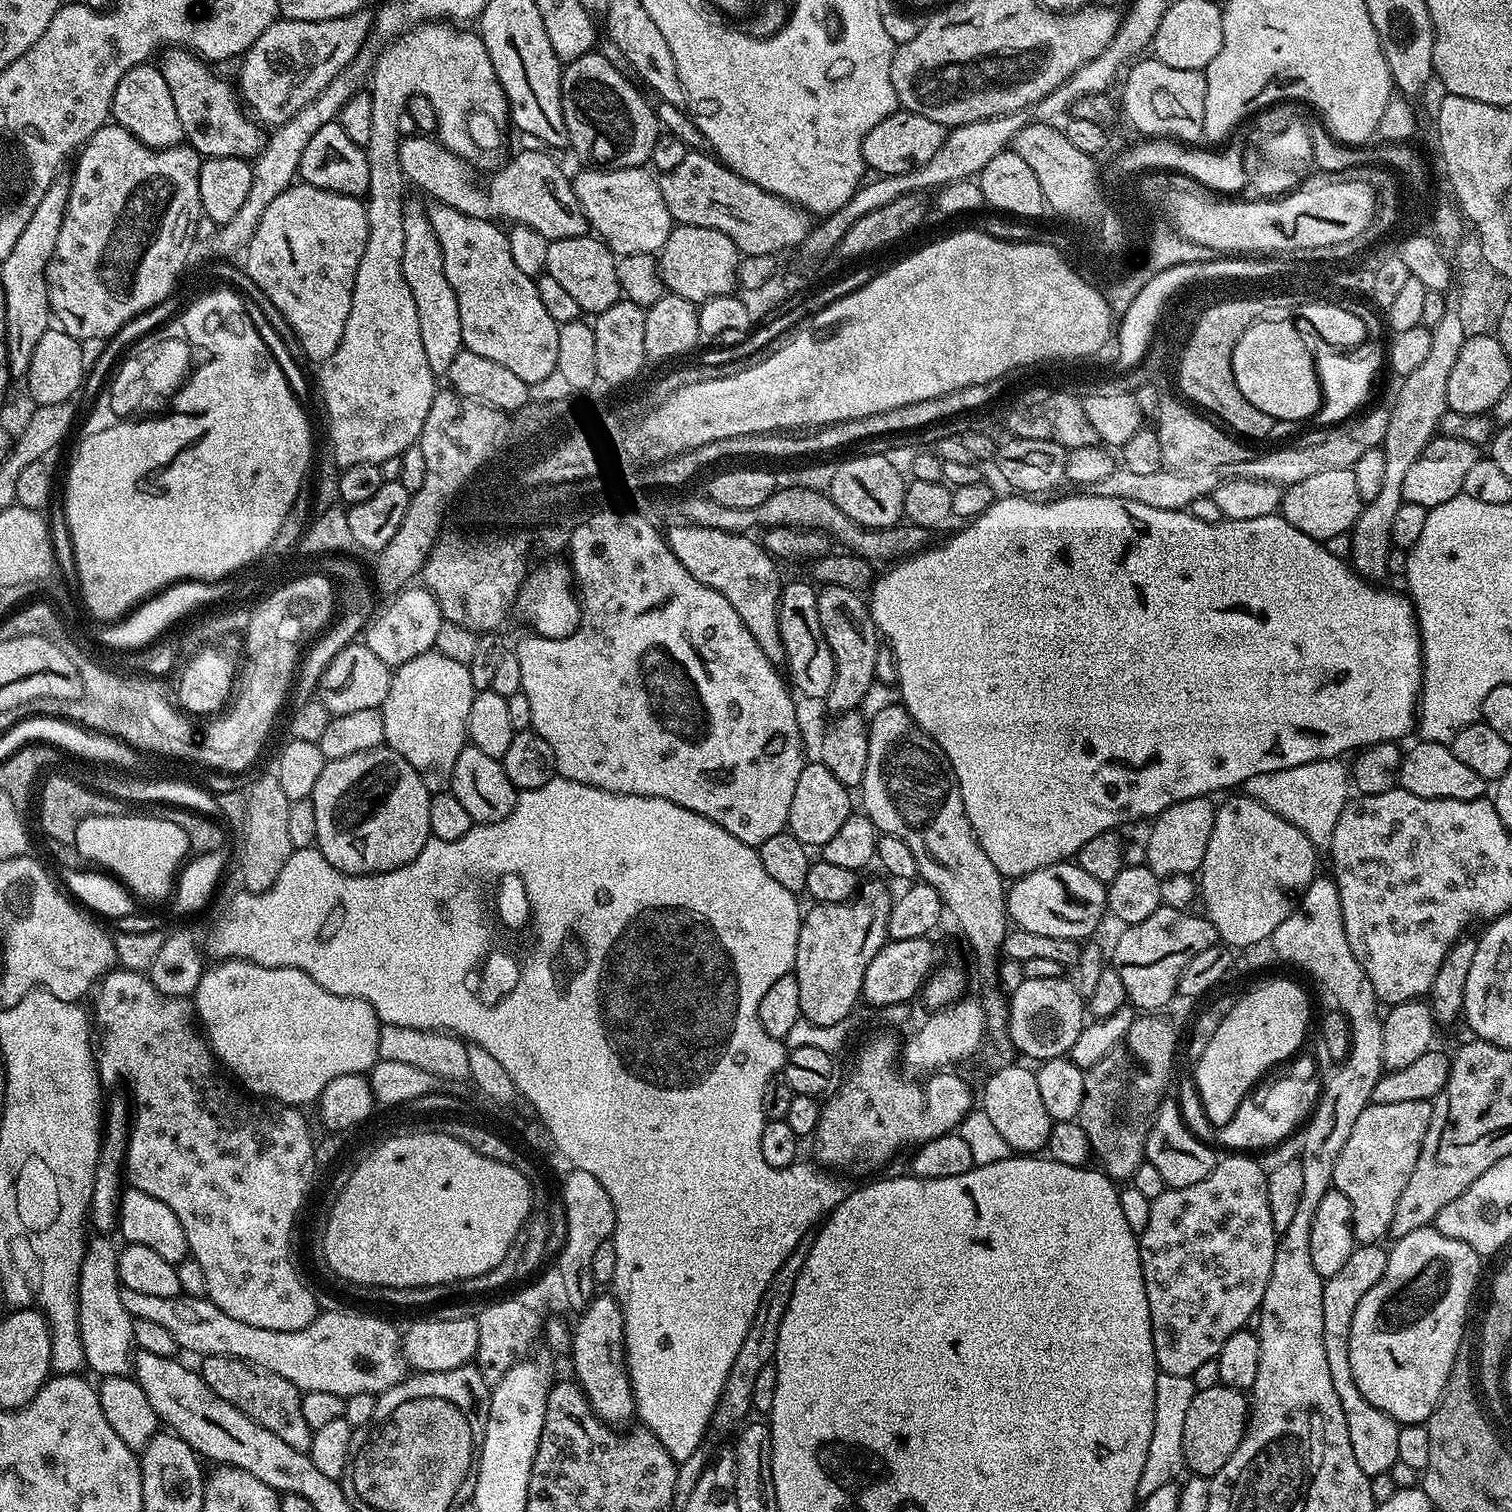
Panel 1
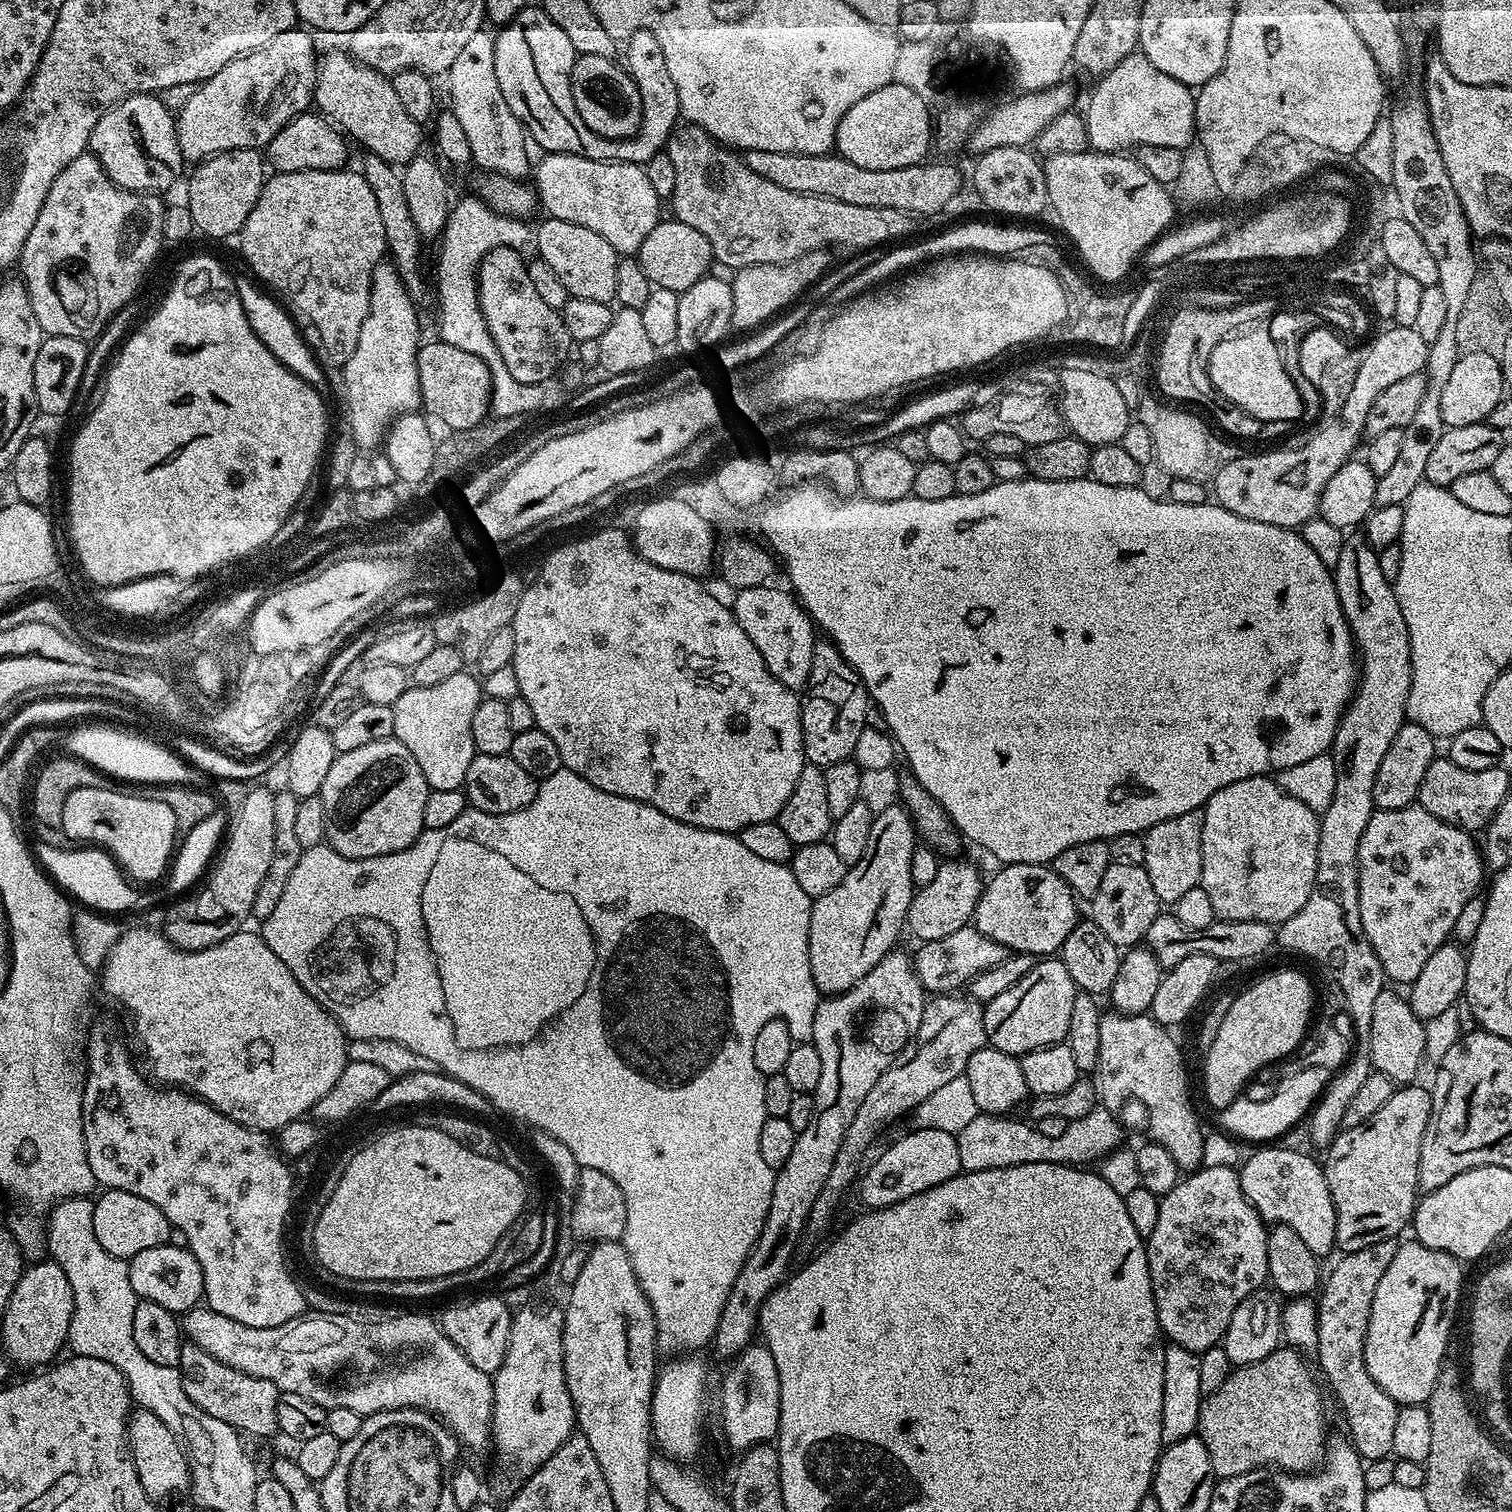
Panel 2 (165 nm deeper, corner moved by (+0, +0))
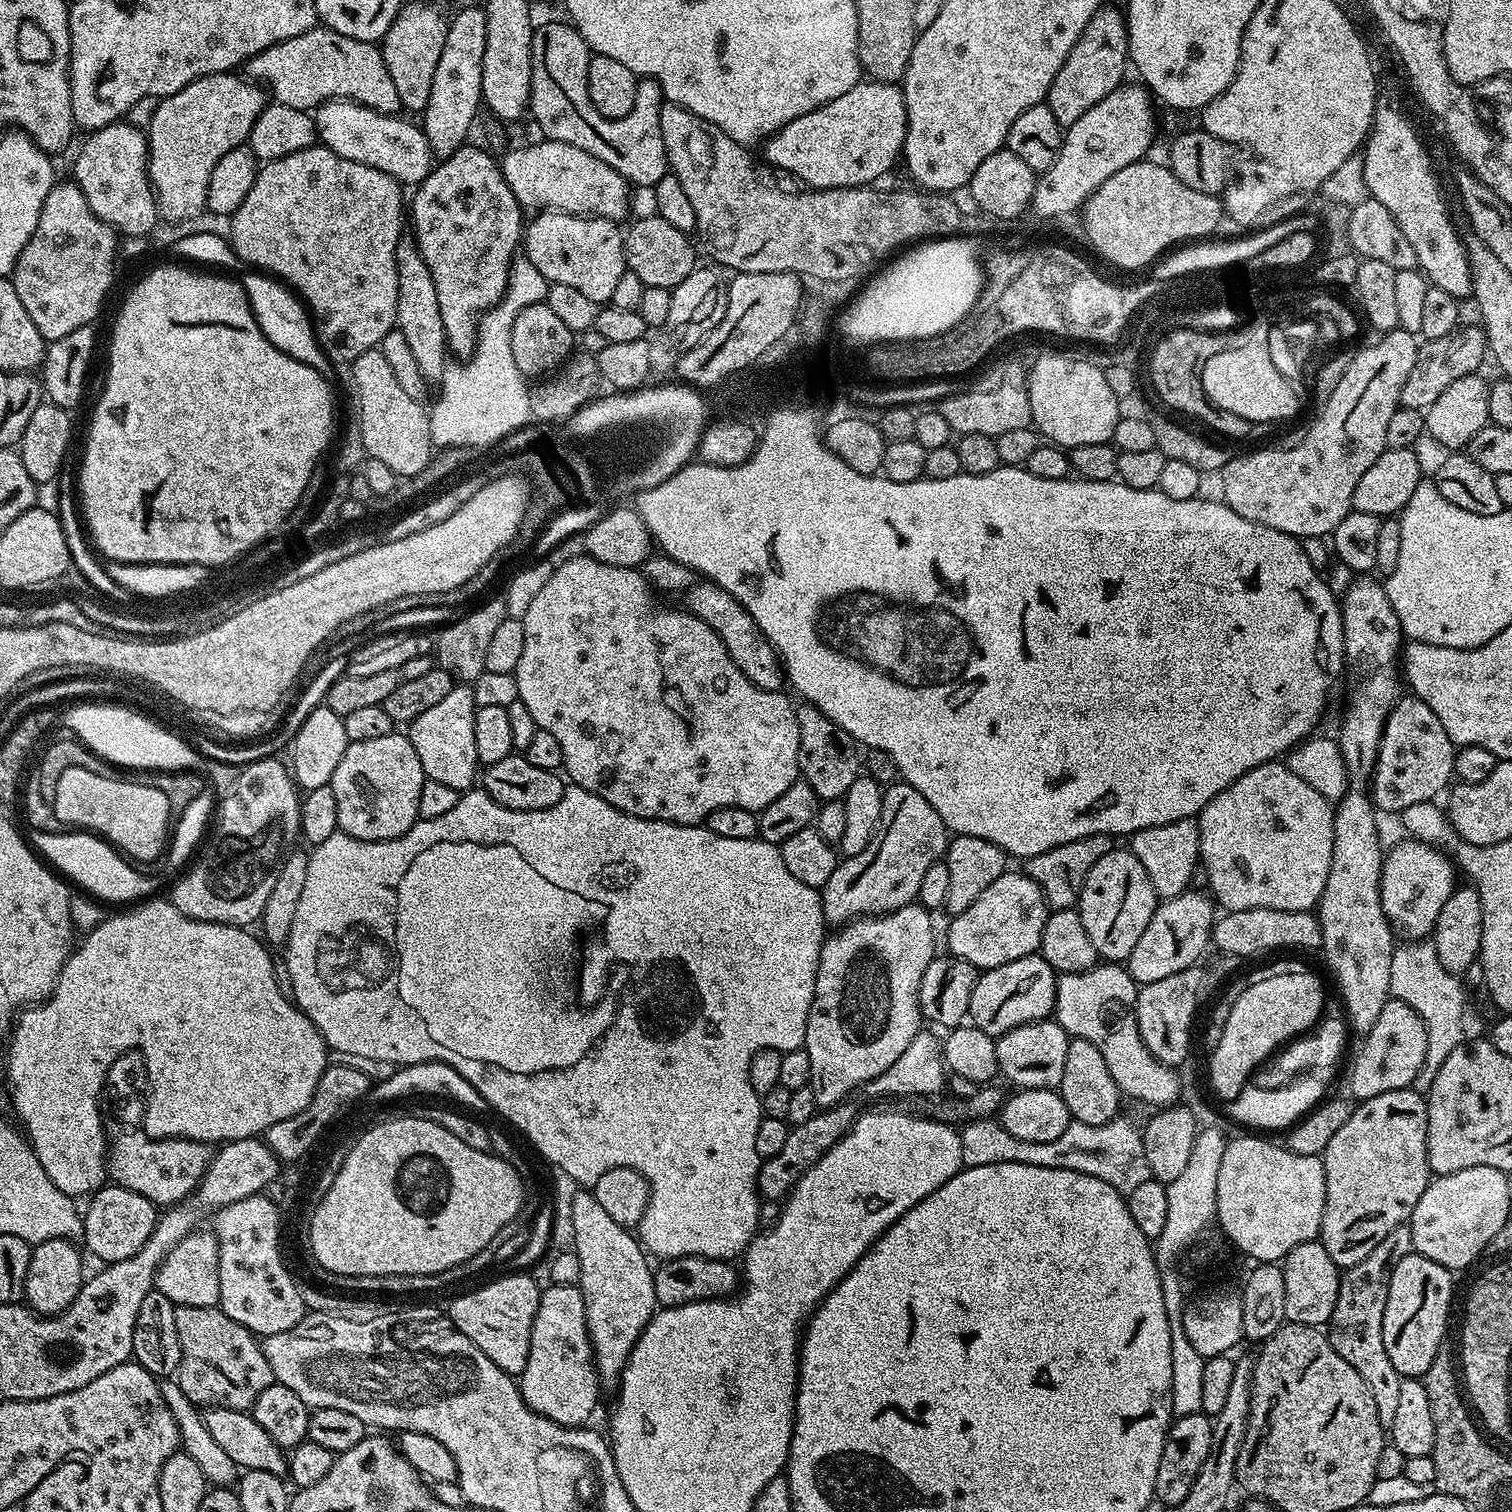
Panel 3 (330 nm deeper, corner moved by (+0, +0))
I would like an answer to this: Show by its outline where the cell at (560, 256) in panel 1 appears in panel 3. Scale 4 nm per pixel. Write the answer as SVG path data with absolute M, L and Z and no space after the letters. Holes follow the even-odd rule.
M541 211L527 221L522 237L522 252L542 273L549 284L571 286L597 306L611 301L614 290L626 270L624 232L614 220L597 216L571 216L565 212Z

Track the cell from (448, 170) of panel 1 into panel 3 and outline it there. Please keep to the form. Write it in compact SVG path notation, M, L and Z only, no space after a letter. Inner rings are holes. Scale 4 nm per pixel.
M323 26L314 27L306 34L298 34L298 38L290 38L286 42L262 50L262 54L248 60L246 76L247 79L266 86L275 103L294 106L294 110L312 112L328 100L353 100L356 104L366 106L370 110L378 110L387 116L401 111L398 89L390 79L379 47L366 40L346 38L346 34L338 34Z

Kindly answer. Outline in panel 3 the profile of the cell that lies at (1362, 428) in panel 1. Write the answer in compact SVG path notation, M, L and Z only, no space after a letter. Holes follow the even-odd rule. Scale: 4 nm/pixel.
M1461 326L1446 334L1446 338L1424 340L1416 349L1414 366L1400 391L1400 407L1428 409L1438 399L1438 394L1450 386L1450 382L1479 373L1488 351L1487 338L1480 326Z

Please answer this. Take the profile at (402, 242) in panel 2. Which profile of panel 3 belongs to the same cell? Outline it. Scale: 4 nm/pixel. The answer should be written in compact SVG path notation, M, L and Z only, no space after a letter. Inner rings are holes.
M401 235L396 247L396 269L398 270L398 306L395 327L400 329L402 338L406 338L406 343L410 345L410 350L414 353L414 362L424 375L425 381L443 381L444 373L450 364L450 353L446 330L442 326L442 310L438 310L438 294L434 290L434 278L430 278L430 270L411 235Z

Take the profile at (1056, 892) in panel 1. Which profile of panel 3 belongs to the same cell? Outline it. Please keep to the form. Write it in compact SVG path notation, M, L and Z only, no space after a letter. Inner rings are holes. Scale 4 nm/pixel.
M1005 870L1000 877L962 914L951 917L948 924L948 948L951 955L970 962L978 970L997 968L1006 962L1033 955L1042 942L1042 930L1049 914L1042 890L1023 871Z

